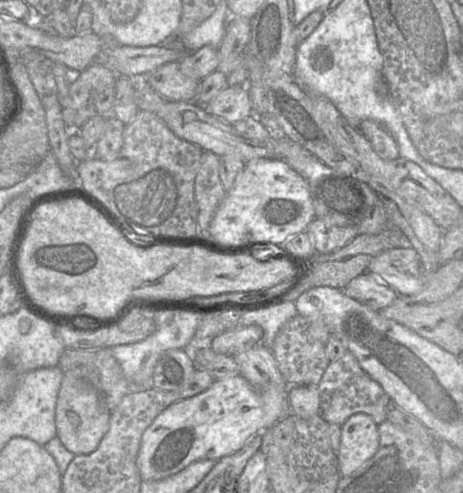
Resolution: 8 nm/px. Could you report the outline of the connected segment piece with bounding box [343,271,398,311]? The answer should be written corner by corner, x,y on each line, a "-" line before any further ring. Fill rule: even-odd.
368,271
353,279
343,291
348,297
374,311
381,311
388,307
398,296
396,291
380,277

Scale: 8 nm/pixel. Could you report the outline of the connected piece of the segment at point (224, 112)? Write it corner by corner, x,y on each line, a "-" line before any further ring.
228,85
206,107
214,116
231,124
252,114
251,100
245,86

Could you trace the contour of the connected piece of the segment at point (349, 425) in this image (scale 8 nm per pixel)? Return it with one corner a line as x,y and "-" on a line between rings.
365,413
349,417
341,425
340,445
337,455
339,474
351,475
375,455
379,447
378,424

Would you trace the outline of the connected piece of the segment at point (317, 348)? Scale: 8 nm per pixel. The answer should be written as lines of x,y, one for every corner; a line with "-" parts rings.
297,314
289,319
278,331
271,351
278,369
289,386
317,386
330,360
325,346
331,336
330,328
323,318
307,317

